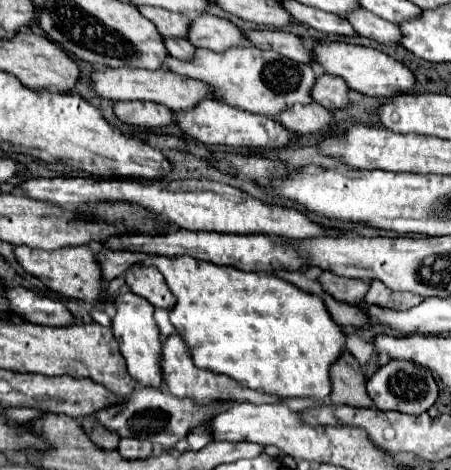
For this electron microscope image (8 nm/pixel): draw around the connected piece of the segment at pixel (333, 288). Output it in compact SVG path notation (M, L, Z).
M323 270L319 274L319 282L321 282L325 292L329 292L333 298L337 298L341 302L347 302L347 304L359 304L363 300L363 296L367 294L367 290L369 290L367 282L337 276L329 270Z

